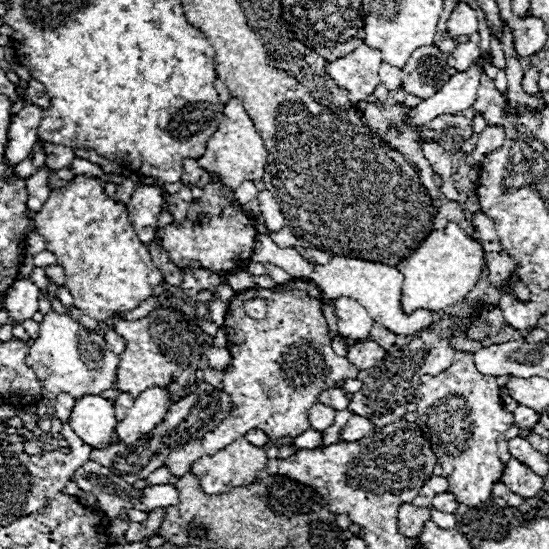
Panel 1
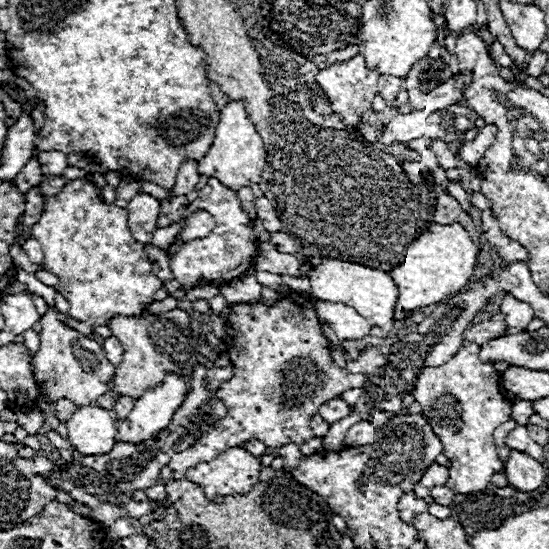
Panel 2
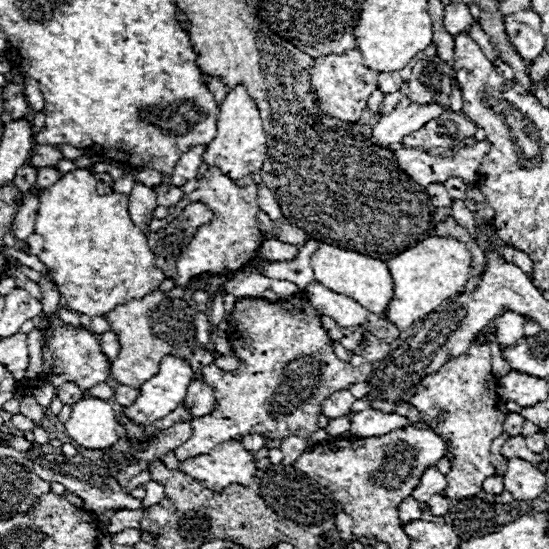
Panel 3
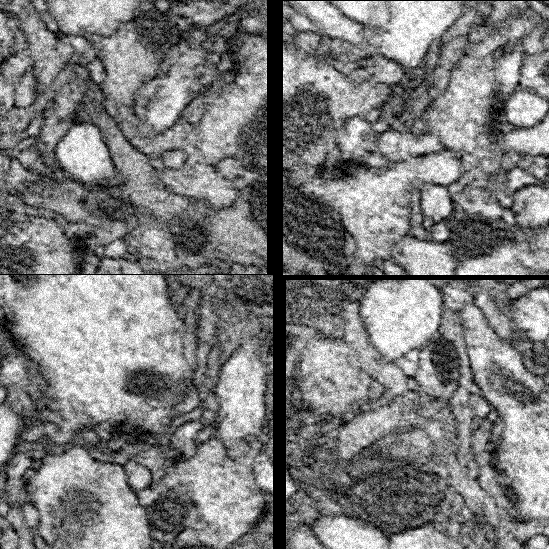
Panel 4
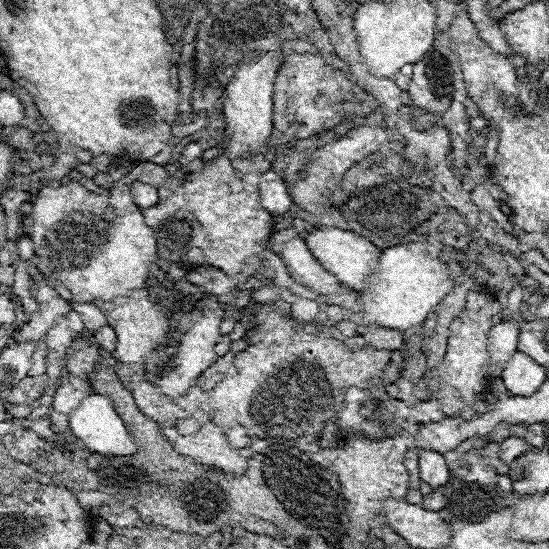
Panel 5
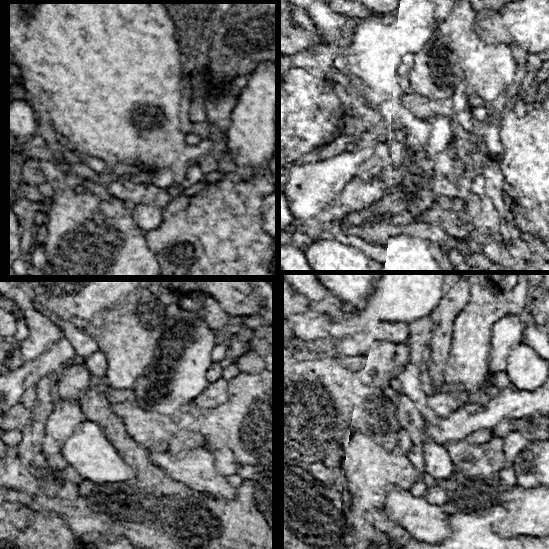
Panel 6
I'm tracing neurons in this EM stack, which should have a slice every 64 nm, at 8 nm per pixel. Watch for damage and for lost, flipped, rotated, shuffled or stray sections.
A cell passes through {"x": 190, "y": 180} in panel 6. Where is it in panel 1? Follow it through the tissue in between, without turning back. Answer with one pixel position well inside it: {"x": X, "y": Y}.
{"x": 193, "y": 174}

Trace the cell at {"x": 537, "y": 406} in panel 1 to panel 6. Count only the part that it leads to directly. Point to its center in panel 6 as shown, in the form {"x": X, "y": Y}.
{"x": 527, "y": 371}

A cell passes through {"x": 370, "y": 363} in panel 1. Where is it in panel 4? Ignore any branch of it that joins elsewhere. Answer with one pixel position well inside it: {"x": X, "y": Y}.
{"x": 387, "y": 72}

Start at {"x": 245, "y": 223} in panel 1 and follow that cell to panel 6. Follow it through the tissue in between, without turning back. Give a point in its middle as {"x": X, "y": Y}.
{"x": 235, "y": 256}

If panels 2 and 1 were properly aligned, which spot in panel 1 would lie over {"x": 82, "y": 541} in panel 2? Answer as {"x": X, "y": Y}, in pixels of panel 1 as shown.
{"x": 83, "y": 533}

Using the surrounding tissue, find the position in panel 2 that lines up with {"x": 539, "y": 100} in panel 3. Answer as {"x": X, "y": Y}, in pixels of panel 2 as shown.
{"x": 540, "y": 92}

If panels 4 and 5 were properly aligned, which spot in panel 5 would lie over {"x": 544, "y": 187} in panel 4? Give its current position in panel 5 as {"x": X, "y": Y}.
{"x": 541, "y": 454}

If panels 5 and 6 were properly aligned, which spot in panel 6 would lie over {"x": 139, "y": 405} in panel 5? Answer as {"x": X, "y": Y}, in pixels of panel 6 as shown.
{"x": 131, "y": 431}

